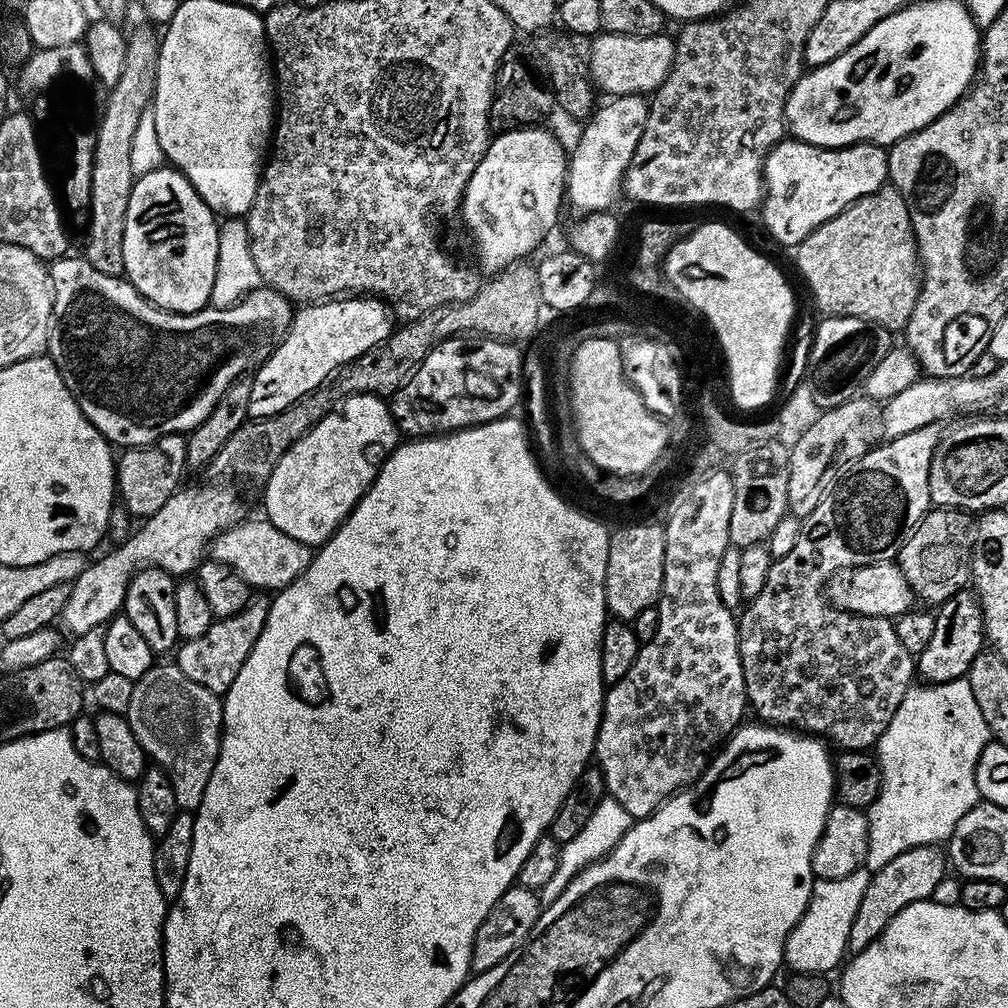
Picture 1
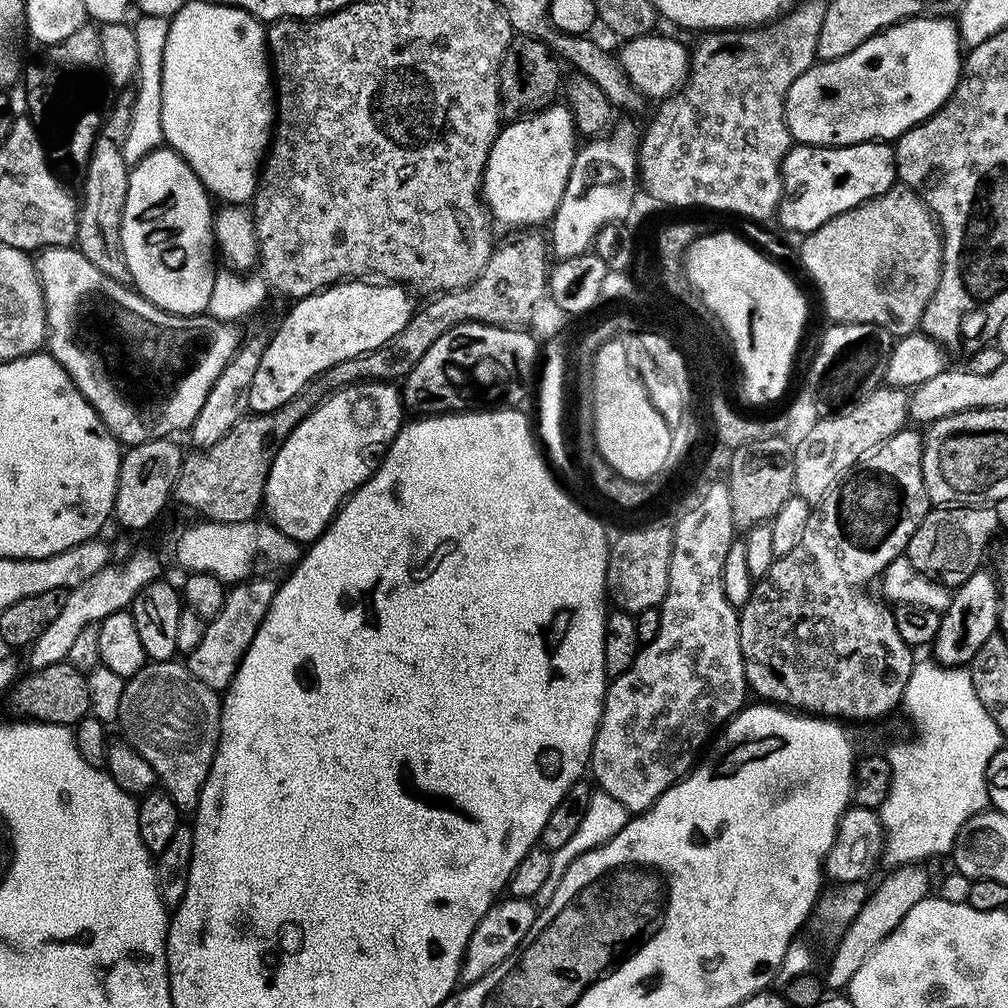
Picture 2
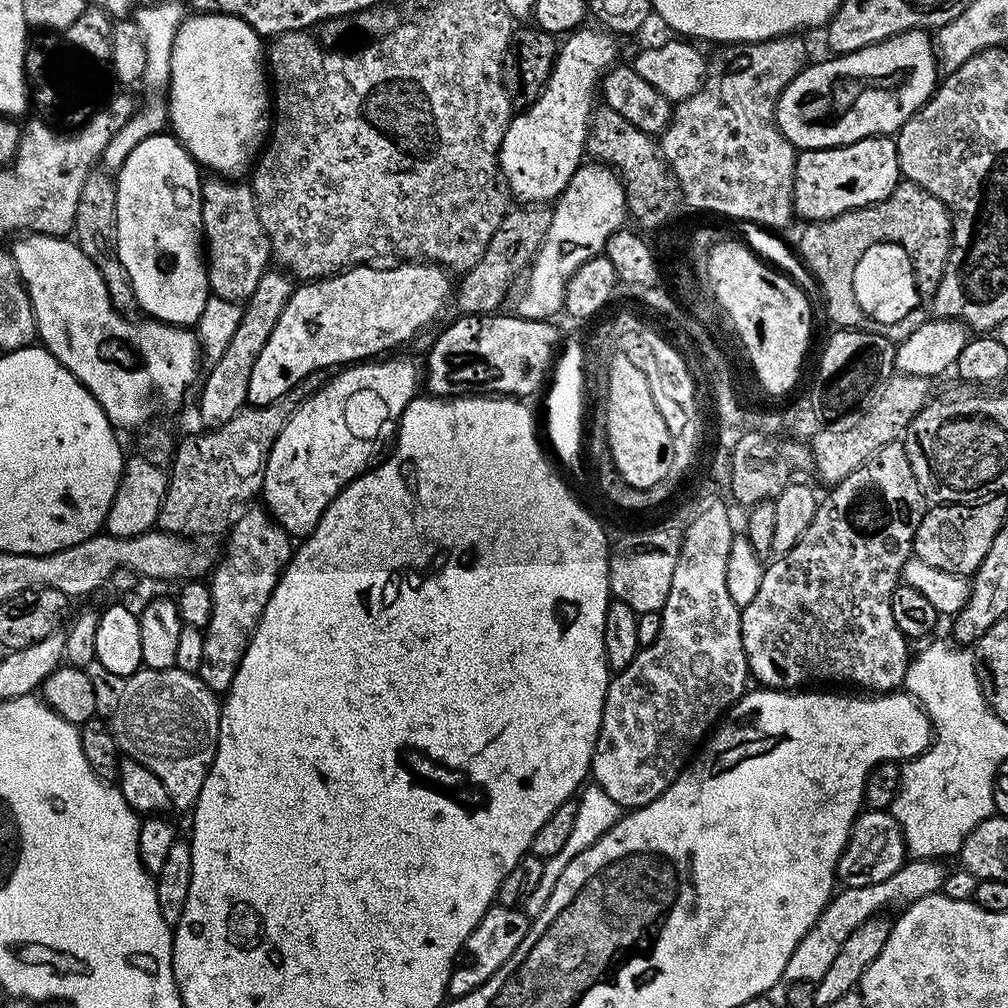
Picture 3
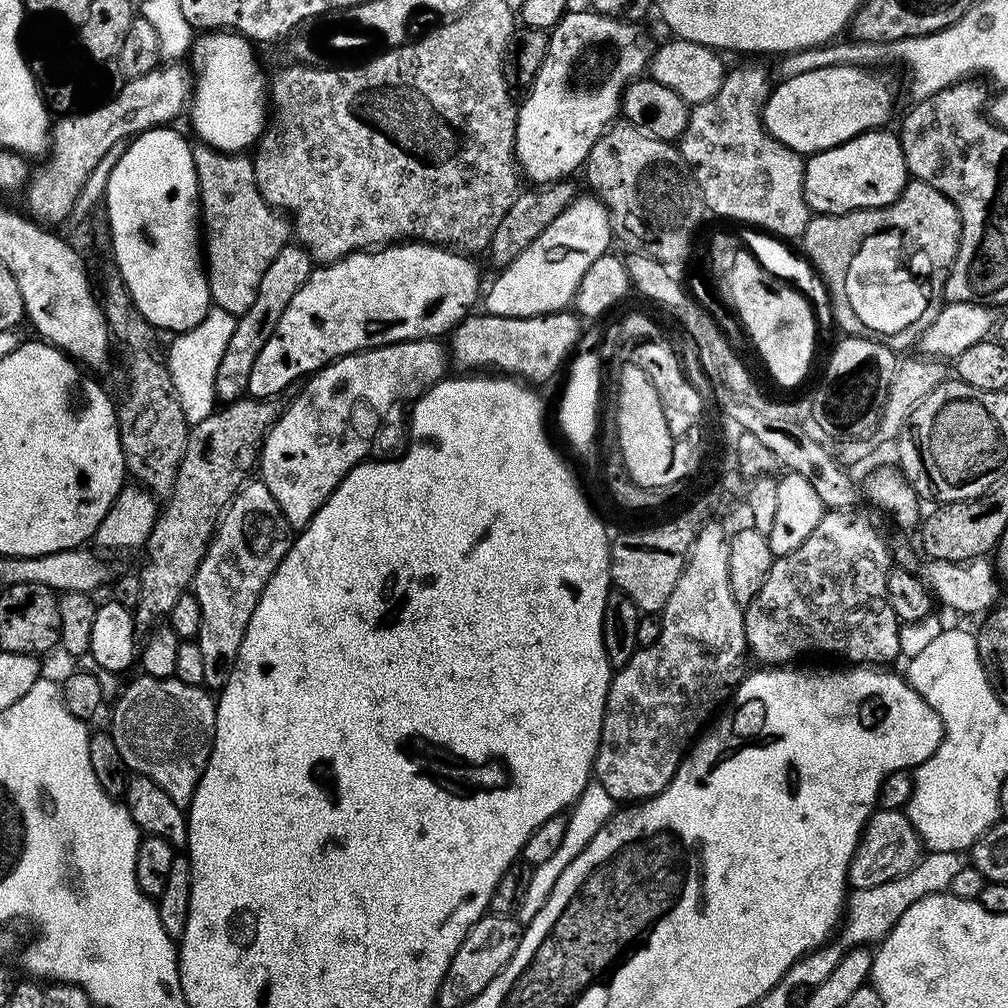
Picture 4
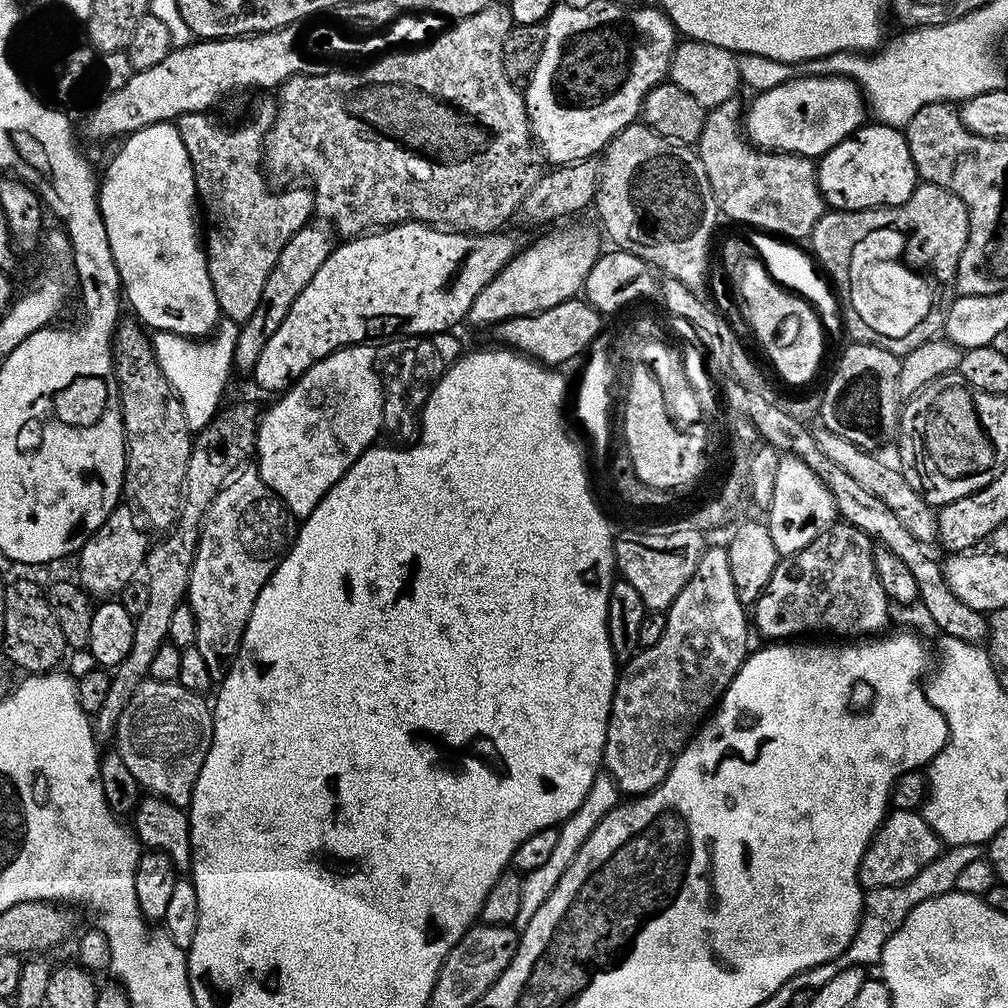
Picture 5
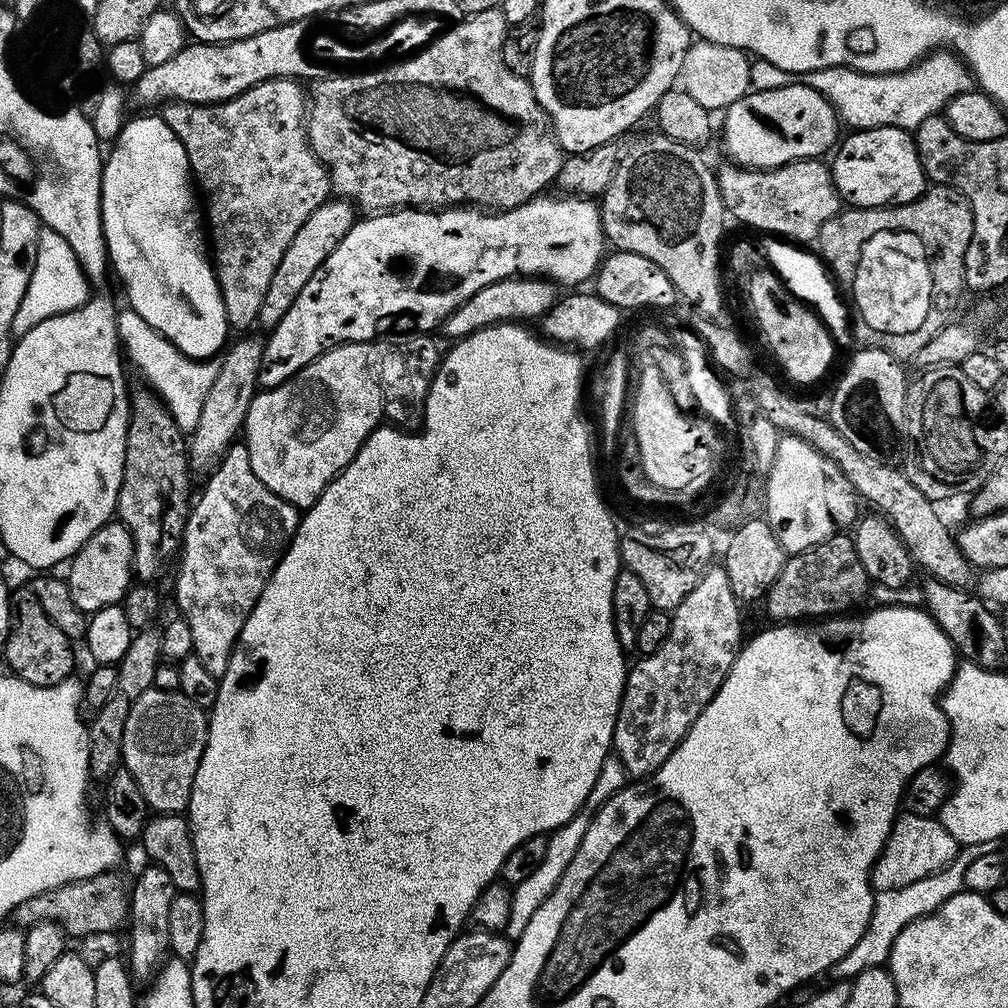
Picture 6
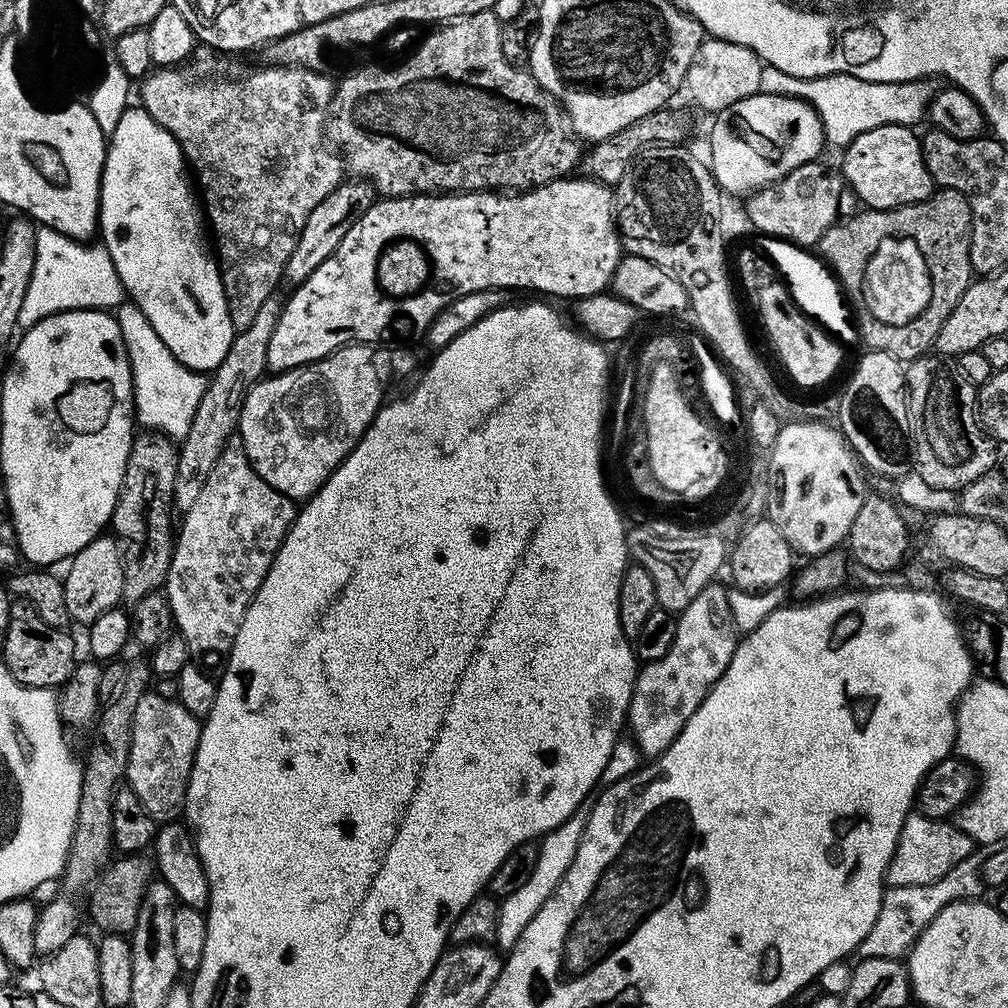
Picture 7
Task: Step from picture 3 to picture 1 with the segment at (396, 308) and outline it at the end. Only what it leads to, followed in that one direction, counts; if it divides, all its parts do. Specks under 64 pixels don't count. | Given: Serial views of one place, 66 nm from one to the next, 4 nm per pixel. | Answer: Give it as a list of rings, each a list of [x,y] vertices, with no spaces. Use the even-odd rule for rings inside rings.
[[[367,294],[308,302],[301,308],[304,309],[293,315],[292,324],[280,345],[255,369],[251,377],[248,407],[251,419],[265,420],[267,416],[277,416],[321,384],[327,384],[354,358],[385,343],[394,331],[394,316],[389,305]]]

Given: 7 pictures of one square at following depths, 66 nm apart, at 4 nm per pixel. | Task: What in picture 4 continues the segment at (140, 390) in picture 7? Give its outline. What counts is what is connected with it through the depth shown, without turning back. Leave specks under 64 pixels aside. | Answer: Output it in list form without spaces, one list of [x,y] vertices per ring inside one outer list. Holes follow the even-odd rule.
[[[212,306],[202,322],[198,322],[198,326],[171,337],[172,345],[168,352],[166,348],[166,363],[174,382],[176,396],[180,399],[182,414],[186,414],[189,425],[202,422],[211,412],[217,411],[216,379],[220,373],[222,358],[230,346],[230,338],[234,335],[236,322],[237,317]]]

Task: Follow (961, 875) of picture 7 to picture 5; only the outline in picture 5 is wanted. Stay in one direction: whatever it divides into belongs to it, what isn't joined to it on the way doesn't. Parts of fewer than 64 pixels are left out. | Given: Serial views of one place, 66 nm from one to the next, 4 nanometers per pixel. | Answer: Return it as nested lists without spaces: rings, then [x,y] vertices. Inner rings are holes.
[[[954,844],[945,847],[940,856],[934,858],[934,862],[930,862],[930,866],[918,870],[918,874],[914,874],[914,878],[894,886],[867,889],[864,893],[864,915],[860,918],[860,925],[848,949],[840,955],[838,960],[822,962],[818,966],[808,968],[805,972],[798,973],[794,978],[790,978],[775,992],[771,1003],[773,1005],[788,1004],[795,998],[796,992],[805,991],[804,993],[807,993],[809,990],[826,986],[826,982],[830,982],[830,978],[835,978],[844,968],[875,965],[879,961],[886,942],[890,942],[890,938],[896,933],[898,926],[902,926],[902,922],[906,922],[906,914],[910,914],[910,910],[914,910],[914,906],[918,906],[922,902],[933,900],[936,896],[953,891],[959,876],[962,875],[963,868],[970,862],[981,859],[981,856],[981,845]]]

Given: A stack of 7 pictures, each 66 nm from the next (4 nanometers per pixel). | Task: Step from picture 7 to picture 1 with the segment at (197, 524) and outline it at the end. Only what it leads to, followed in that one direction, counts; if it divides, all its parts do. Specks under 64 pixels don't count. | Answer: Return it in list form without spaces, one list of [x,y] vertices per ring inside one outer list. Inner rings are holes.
[[[256,594],[249,599],[247,608],[242,609],[225,620],[213,619],[210,630],[193,640],[185,640],[175,649],[174,662],[190,682],[198,682],[198,686],[206,686],[206,690],[223,694],[230,690],[234,678],[238,678],[238,670],[246,662],[250,650],[254,650],[254,642],[258,642],[258,634],[266,626],[268,606],[267,595]]]

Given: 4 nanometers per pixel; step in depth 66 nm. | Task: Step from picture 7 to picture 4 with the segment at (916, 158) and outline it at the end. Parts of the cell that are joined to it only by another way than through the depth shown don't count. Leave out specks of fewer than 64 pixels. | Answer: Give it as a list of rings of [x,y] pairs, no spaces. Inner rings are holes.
[[[895,131],[863,132],[833,148],[811,153],[804,162],[804,197],[809,209],[822,216],[840,216],[863,208],[892,204],[908,187],[909,174]]]

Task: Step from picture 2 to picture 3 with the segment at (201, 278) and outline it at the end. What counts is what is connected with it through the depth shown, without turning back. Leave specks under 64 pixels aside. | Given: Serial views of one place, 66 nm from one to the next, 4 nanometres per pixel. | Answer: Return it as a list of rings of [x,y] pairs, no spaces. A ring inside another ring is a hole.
[[[157,134],[138,142],[134,150],[122,162],[122,166],[115,173],[116,181],[116,241],[118,242],[118,258],[122,266],[126,266],[126,274],[130,274],[132,289],[136,295],[136,304],[144,307],[149,317],[153,320],[162,320],[166,324],[177,326],[192,326],[199,321],[202,310],[206,306],[210,295],[208,286],[208,269],[206,267],[206,252],[202,247],[204,244],[204,227],[202,226],[202,202],[200,201],[200,185],[202,183],[202,172],[192,155],[184,149],[183,144],[172,134]]]

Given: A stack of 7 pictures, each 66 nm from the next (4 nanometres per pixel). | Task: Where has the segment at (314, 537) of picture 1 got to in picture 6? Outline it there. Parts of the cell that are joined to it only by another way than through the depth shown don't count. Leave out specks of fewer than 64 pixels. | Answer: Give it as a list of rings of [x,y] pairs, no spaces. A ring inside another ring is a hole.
[[[337,344],[336,347],[323,352],[318,358],[314,358],[314,362],[307,364],[301,372],[294,374],[286,382],[282,382],[273,388],[257,391],[256,397],[250,402],[250,410],[246,414],[242,429],[242,443],[248,448],[248,461],[252,467],[252,473],[256,475],[258,482],[262,482],[270,490],[274,490],[274,494],[278,494],[278,498],[290,502],[298,510],[311,508],[313,502],[326,490],[330,481],[340,472],[344,472],[346,466],[350,466],[350,462],[354,462],[354,458],[358,454],[358,450],[362,450],[366,438],[370,438],[373,430],[381,427],[384,420],[384,411],[380,408],[376,383],[374,383],[372,375],[369,375],[368,368],[365,368],[364,365],[365,353],[366,349],[361,348],[359,344]]]

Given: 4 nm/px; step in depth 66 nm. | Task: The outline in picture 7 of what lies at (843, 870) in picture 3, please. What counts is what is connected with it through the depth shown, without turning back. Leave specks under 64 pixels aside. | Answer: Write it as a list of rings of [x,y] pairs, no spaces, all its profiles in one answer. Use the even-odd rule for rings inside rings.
[[[909,814],[902,826],[902,834],[898,834],[894,854],[888,863],[887,887],[926,886],[930,882],[938,882],[942,874],[947,874],[953,866],[962,862],[962,858],[966,858],[973,851],[972,839],[961,828],[956,827],[955,823]]]

